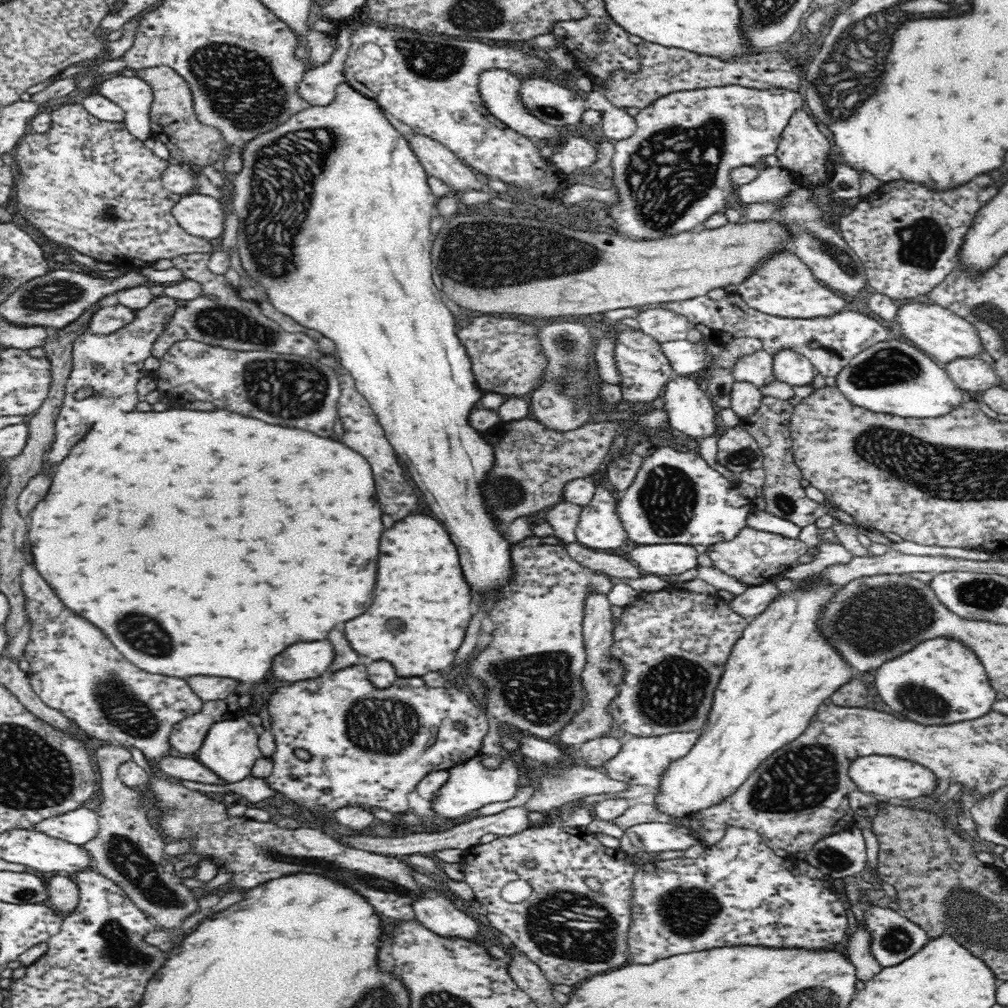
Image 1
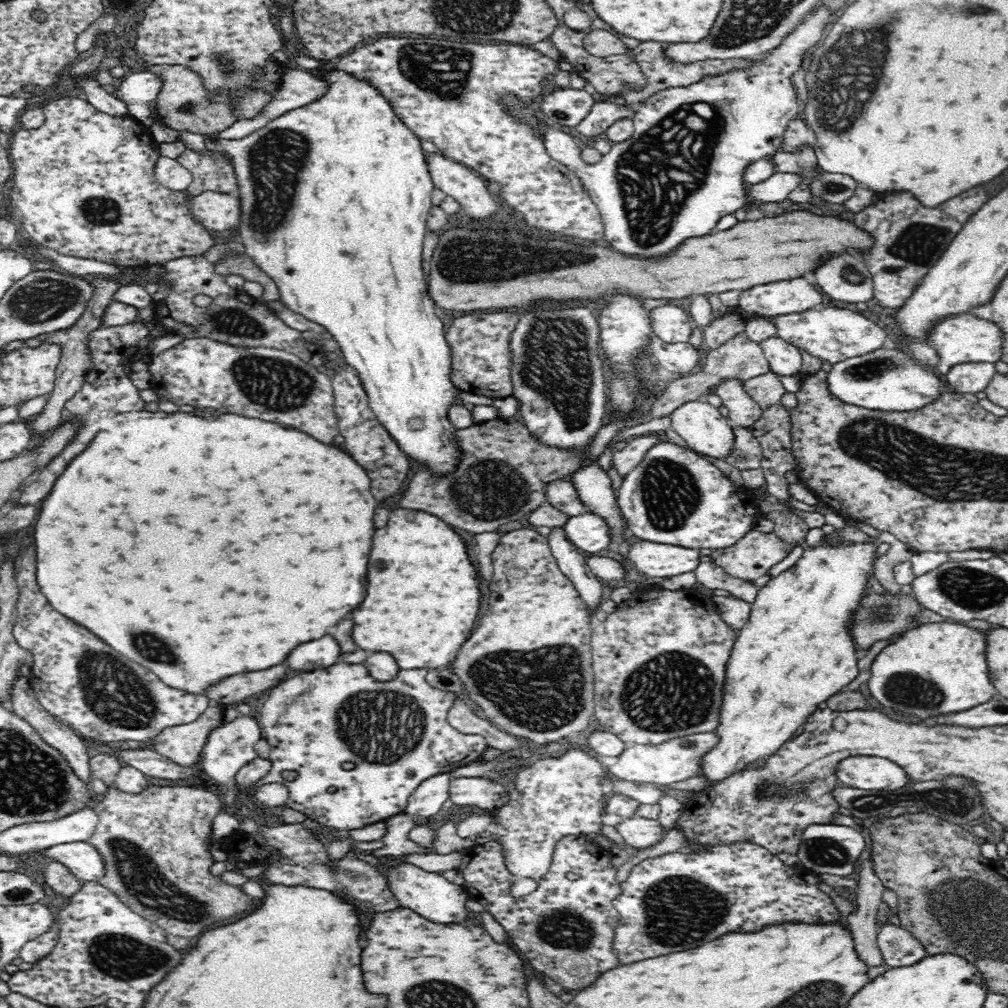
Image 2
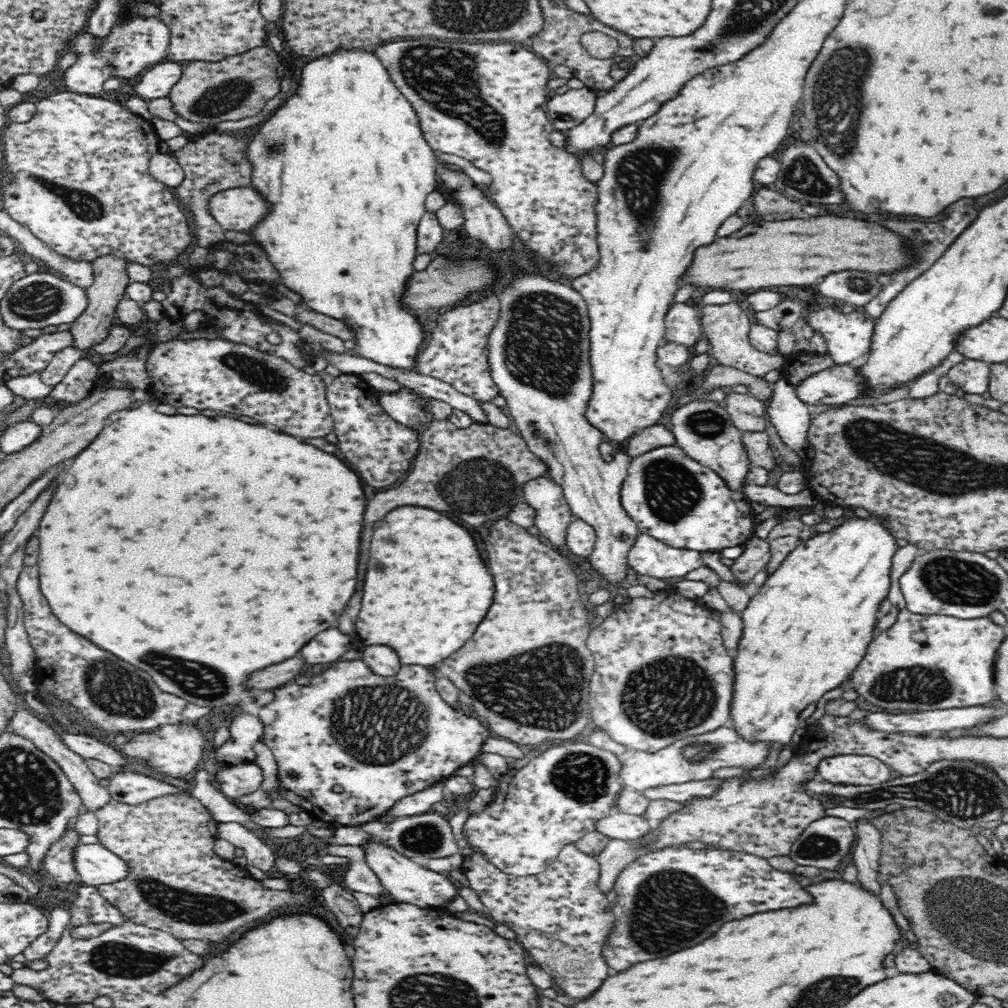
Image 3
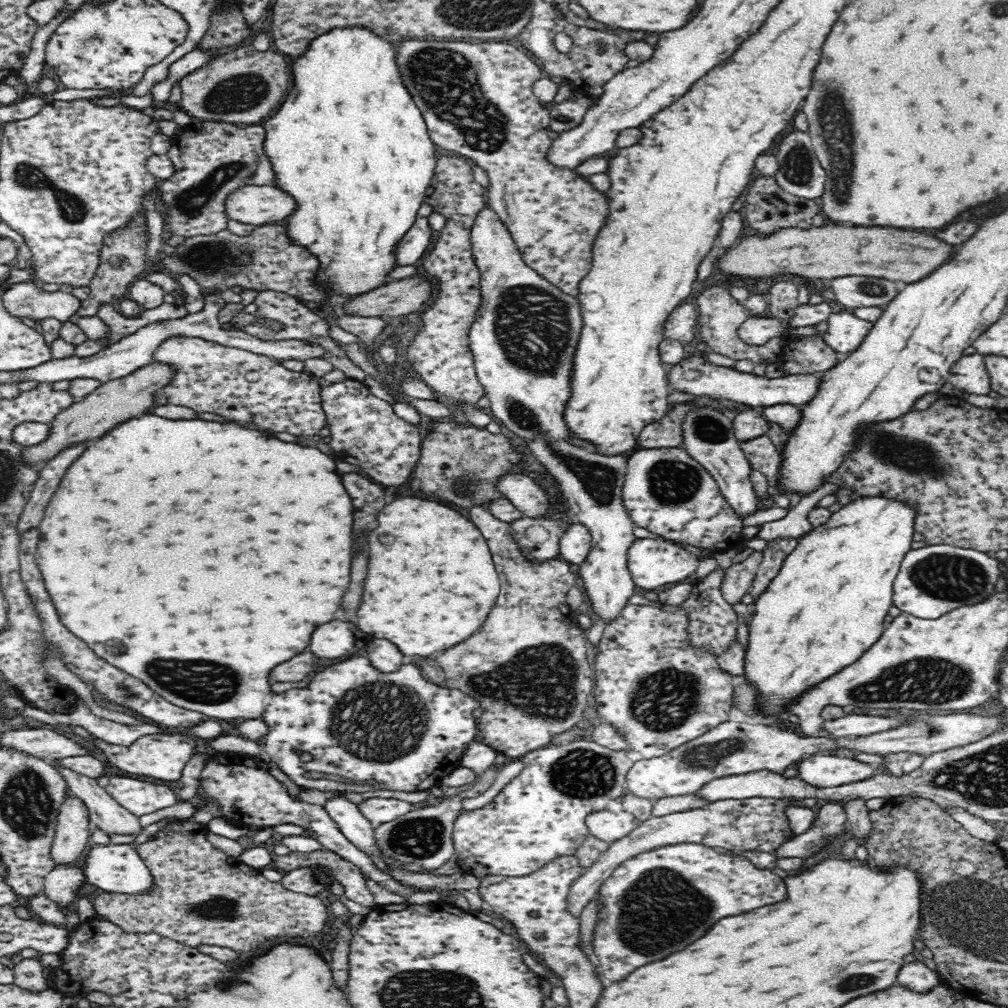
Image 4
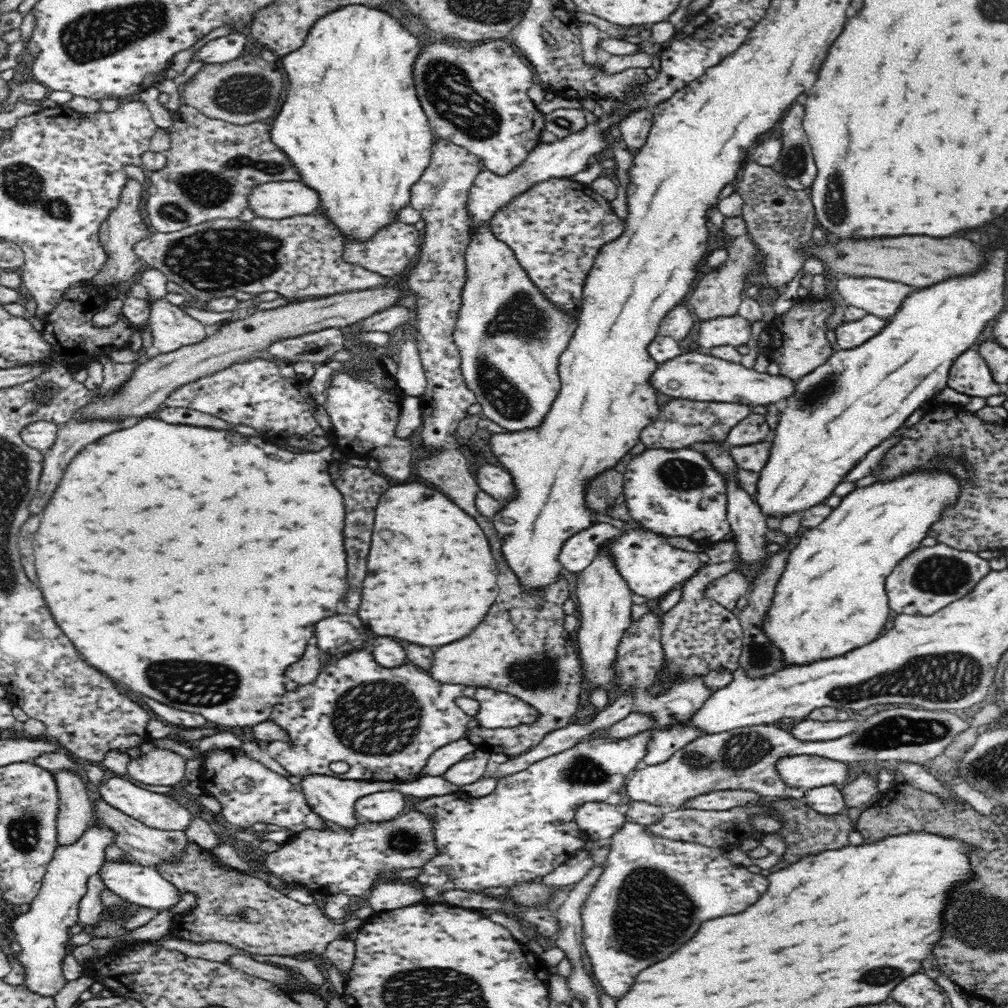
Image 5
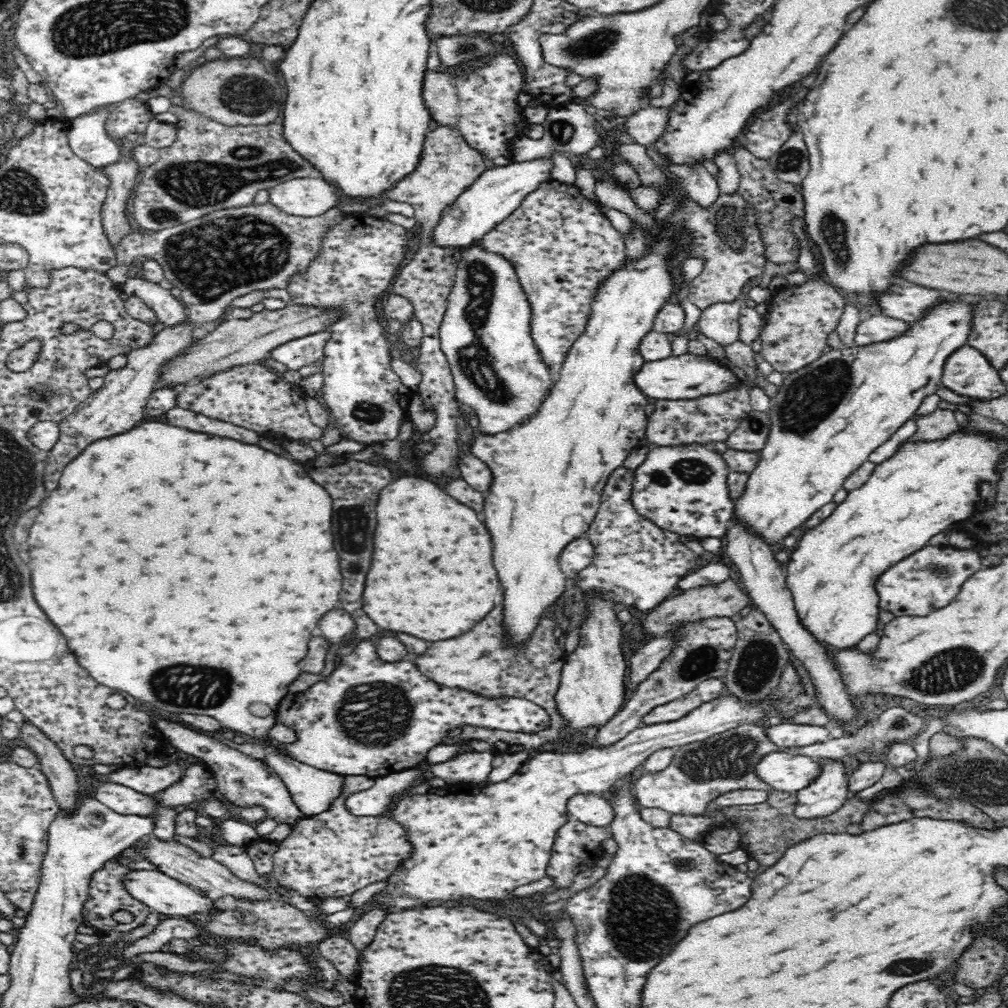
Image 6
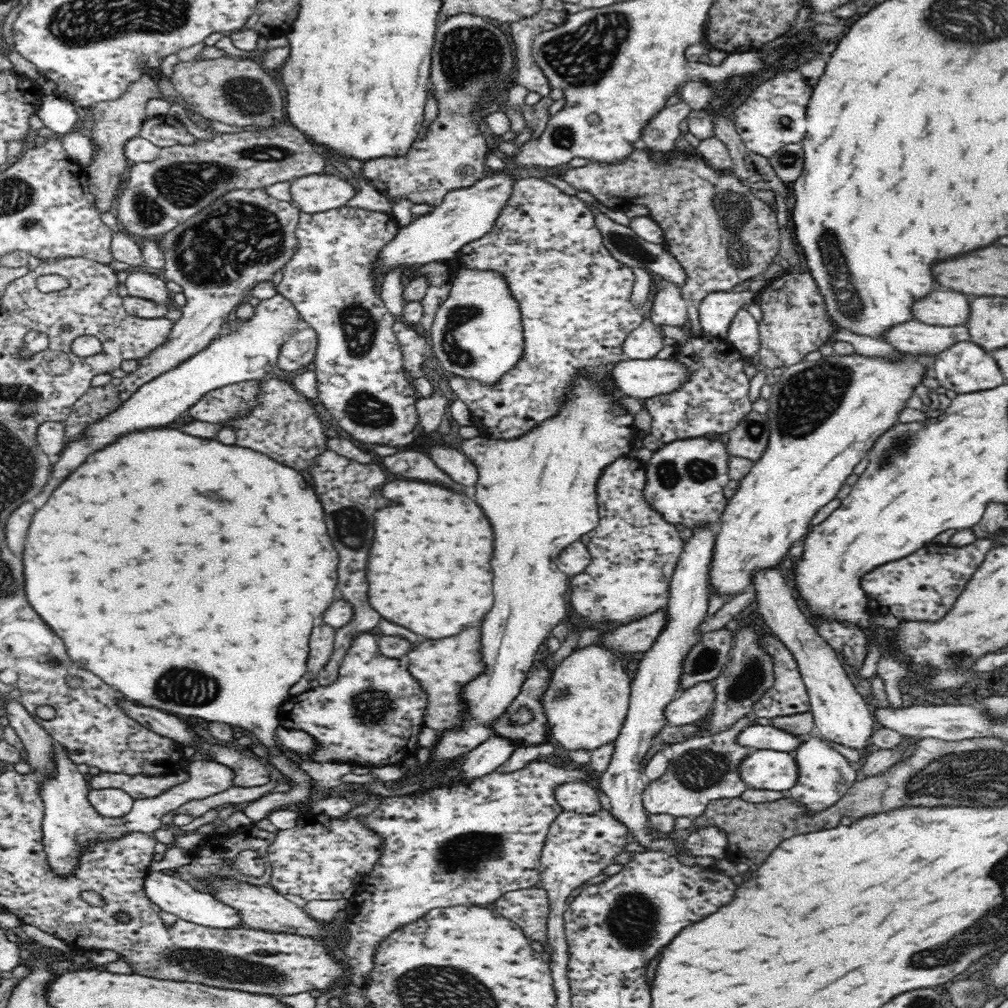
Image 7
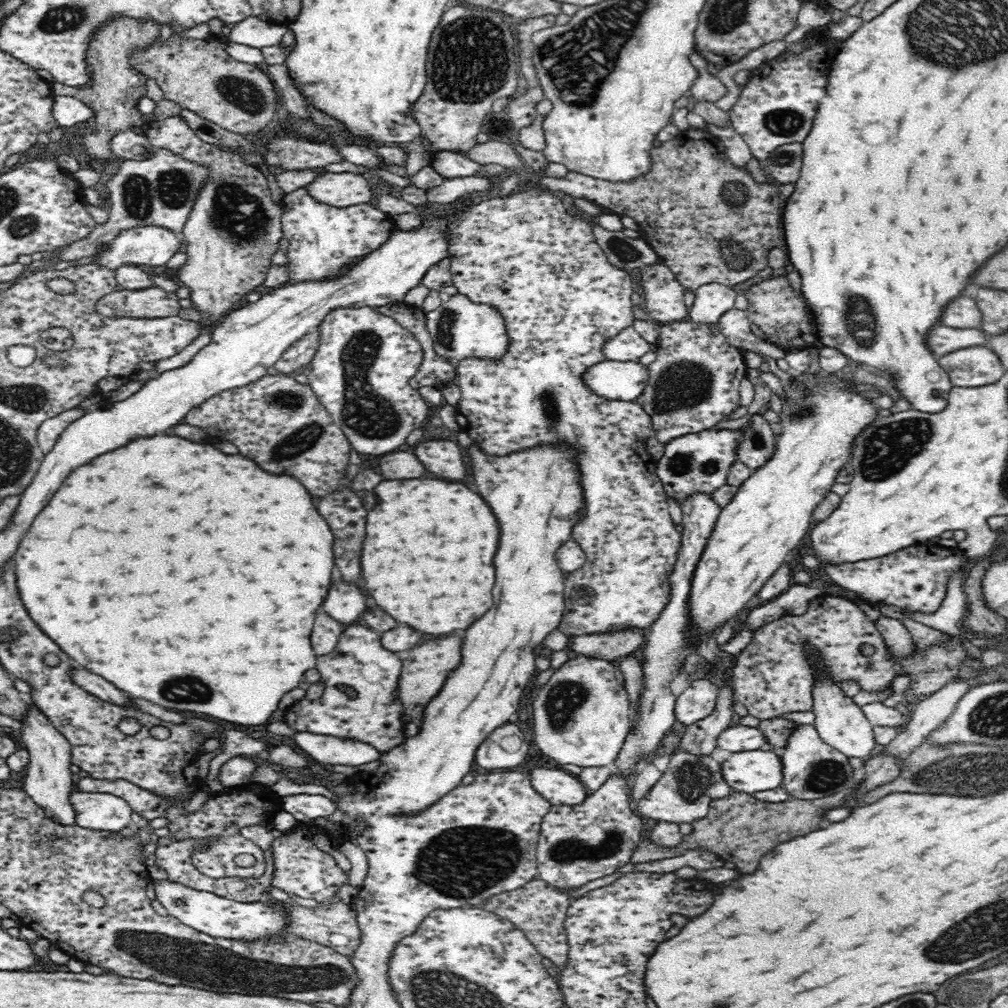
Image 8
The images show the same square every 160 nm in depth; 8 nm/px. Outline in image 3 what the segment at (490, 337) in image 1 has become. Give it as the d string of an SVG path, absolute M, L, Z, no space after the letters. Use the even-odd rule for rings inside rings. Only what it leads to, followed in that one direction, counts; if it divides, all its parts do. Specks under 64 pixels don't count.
M494 295L448 310L439 316L430 332L430 340L418 358L418 372L443 380L458 392L478 401L489 401L500 396L500 389L490 375L489 338L501 317L500 302Z

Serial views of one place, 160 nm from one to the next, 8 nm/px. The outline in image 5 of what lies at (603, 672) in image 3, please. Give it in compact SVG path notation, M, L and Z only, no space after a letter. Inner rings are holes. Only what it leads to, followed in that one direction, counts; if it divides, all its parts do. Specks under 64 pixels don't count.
M644 609L634 610L611 662L609 695L611 699L618 699L629 693L633 712L651 720L642 758L647 765L666 762L676 751L704 734L701 726L694 725L693 718L716 691L706 682L704 675L676 674L673 670L666 670L669 666L666 660L660 616Z

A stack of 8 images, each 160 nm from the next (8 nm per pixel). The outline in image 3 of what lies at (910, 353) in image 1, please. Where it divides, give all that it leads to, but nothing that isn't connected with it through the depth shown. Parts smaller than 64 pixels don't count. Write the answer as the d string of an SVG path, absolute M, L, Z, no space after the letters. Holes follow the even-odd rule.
M834 364L806 378L796 393L808 404L848 404L870 396L869 378L861 367L852 364Z

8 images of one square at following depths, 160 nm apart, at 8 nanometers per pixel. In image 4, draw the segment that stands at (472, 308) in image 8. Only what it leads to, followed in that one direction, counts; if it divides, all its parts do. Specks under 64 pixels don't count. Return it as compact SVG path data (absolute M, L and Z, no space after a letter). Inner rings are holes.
M486 206L476 213L470 236L471 249L481 274L482 289L481 312L470 330L470 349L474 353L476 375L486 387L492 416L527 442L528 450L536 462L542 464L542 468L558 484L569 514L589 529L592 547L587 560L579 564L579 574L583 581L580 586L584 595L588 596L595 616L608 624L629 604L628 600L636 587L628 568L629 549L636 540L635 523L623 505L622 498L628 461L572 444L577 434L570 429L565 419L566 408L573 397L574 356L584 326L580 301L577 295L566 293L525 263L506 223L490 207Z

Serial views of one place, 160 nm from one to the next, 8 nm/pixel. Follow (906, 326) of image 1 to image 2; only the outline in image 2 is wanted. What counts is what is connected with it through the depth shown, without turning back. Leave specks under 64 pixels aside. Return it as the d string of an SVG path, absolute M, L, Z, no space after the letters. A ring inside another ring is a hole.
M970 313L949 314L940 317L925 332L925 340L936 350L936 356L938 356L936 372L942 378L957 364L965 362L996 363L1001 360L1002 339L997 326Z

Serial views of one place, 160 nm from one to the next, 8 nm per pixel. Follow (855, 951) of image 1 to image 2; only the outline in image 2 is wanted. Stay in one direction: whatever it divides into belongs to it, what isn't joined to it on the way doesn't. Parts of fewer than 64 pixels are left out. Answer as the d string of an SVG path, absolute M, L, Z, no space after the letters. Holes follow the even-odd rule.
M870 858L863 860L860 864L855 906L846 920L848 920L847 926L850 926L849 932L854 942L854 950L858 952L858 958L868 968L876 968L884 964L882 953L877 945L876 914L878 914L885 887L873 872L873 863Z

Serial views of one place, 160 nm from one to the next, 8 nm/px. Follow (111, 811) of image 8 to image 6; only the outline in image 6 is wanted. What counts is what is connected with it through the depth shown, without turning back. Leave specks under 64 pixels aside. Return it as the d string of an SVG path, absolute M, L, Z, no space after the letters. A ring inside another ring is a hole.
M106 781L96 789L94 798L118 814L149 818L154 825L153 832L160 839L172 839L178 810L152 794L141 794L117 782Z

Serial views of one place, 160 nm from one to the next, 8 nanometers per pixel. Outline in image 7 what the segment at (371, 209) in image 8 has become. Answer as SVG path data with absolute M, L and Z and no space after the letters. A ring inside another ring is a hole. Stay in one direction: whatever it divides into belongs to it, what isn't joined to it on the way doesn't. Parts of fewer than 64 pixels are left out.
M344 206L318 214L304 214L300 212L300 224L298 224L296 230L300 250L298 250L297 254L294 254L294 258L292 258L289 264L282 270L282 280L276 286L276 289L278 293L282 294L284 298L287 298L295 306L303 322L306 322L309 328L317 332L318 344L313 360L315 366L314 372L316 373L316 377L318 377L317 400L322 402L327 412L334 418L336 424L338 424L350 438L354 438L354 440L358 440L358 442L377 444L377 446L403 447L414 440L414 428L416 428L416 424L418 424L419 421L415 403L419 399L419 396L403 366L402 353L398 348L397 340L392 330L397 318L386 309L384 302L380 298L379 288L382 270L378 266L378 258L380 258L380 254L382 254L382 248L384 248L388 242L394 241L398 230L399 227L397 226L395 217L390 214L384 214L383 212L366 212L365 210L356 210L355 208L346 208Z

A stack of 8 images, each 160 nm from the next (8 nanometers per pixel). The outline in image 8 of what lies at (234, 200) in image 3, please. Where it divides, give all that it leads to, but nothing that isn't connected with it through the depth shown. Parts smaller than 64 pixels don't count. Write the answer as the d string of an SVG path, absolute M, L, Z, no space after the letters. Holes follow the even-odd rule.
M349 173L317 176L305 189L315 202L338 208L372 202L373 196L366 179Z

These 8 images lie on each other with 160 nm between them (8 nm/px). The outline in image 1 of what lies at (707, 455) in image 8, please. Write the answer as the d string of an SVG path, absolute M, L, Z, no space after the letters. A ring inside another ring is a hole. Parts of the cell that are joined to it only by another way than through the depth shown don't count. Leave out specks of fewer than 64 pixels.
M657 447L652 456L643 459L641 469L617 502L617 511L626 531L627 539L636 545L654 545L657 543L681 543L686 545L710 546L716 542L730 540L743 527L747 527L748 515L754 510L749 498L738 490L738 485L727 480L720 472L694 451L678 451L672 447Z

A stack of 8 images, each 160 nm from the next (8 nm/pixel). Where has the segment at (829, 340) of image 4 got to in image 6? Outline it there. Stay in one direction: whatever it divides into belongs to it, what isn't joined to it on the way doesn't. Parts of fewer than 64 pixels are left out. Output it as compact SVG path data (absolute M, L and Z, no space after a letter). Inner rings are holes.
M881 314L869 315L858 323L853 332L854 346L866 346L873 342L896 338L907 329L907 322L892 319Z

